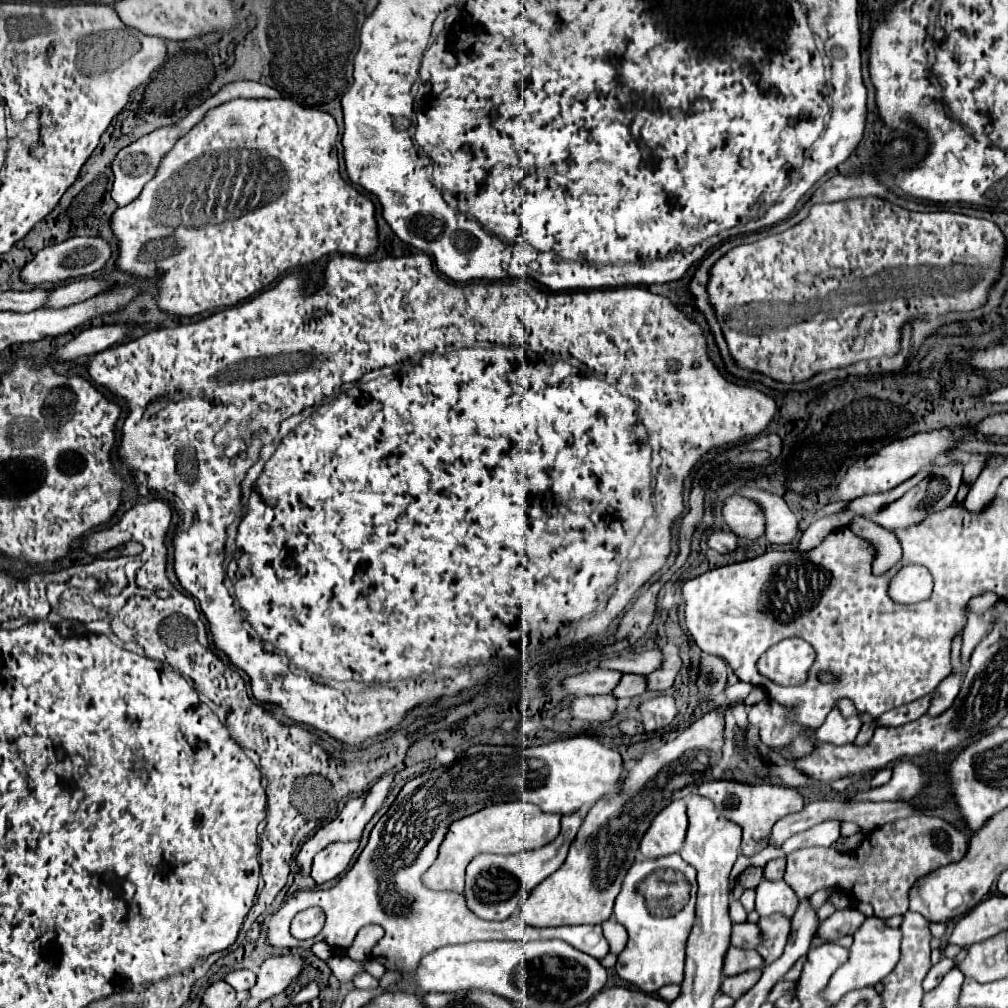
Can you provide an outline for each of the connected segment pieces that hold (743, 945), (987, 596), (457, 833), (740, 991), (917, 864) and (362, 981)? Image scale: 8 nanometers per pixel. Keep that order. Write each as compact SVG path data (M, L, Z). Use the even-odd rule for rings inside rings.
M740 923L740 925L732 925L732 947L738 949L754 949L760 941L760 933L758 933L758 925L754 923Z
M986 591L986 593L982 593L982 595L972 597L970 603L968 603L968 609L970 609L970 611L984 611L984 609L988 609L992 603L996 603L996 601L998 601L996 593Z
M512 801L506 805L490 805L462 821L454 821L450 825L446 839L440 845L438 859L432 869L424 873L424 883L436 891L464 891L464 869L478 853L518 853L532 851L548 845L560 833L560 815L558 813L542 813L536 805L528 801Z
M760 969L746 971L746 973L740 973L740 975L734 975L734 977L724 977L720 993L728 995L732 999L738 999L758 981L758 975L760 975Z
M910 815L886 823L864 837L858 849L838 853L834 849L812 847L788 855L784 881L794 889L798 899L806 899L818 889L842 889L856 901L870 903L876 917L904 915L908 911L906 893L922 875L960 861L968 849L968 837L938 817Z
M360 973L360 977L354 977L354 987L362 987L362 989L374 989L374 987L378 987L378 979L376 977L372 977L370 973Z

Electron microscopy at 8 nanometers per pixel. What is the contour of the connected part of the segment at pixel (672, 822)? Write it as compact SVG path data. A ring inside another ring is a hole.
M682 799L672 801L654 817L648 831L644 833L640 841L640 855L658 857L680 851L686 837L686 829L688 829L686 803Z

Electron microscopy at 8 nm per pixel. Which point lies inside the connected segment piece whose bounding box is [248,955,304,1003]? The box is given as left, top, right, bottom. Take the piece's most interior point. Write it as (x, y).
(275, 974)

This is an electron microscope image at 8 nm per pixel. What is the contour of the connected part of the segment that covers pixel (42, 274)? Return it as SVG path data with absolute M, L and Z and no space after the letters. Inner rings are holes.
M100 235L98 237L72 237L72 239L66 239L64 243L50 245L50 247L44 247L42 251L38 251L38 255L30 263L24 265L20 277L22 277L22 281L26 281L34 287L44 285L44 283L62 283L66 279L92 275L94 271L98 271L106 265L110 255L112 255L110 243L106 239L102 239Z

